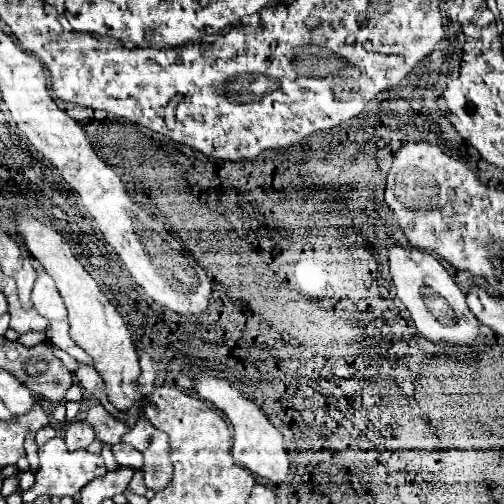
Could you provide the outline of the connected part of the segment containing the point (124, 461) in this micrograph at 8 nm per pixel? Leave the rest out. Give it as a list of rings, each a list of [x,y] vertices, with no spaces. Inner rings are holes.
[[[116,443],[112,445],[112,453],[116,457],[116,463],[122,467],[132,467],[132,469],[140,469],[144,463],[144,457],[140,455],[140,451],[136,451],[134,447],[128,447],[126,443]]]

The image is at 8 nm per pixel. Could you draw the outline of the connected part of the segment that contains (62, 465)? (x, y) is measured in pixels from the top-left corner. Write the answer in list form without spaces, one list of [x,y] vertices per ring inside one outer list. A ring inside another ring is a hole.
[[[54,437],[48,443],[44,443],[38,449],[40,455],[40,469],[36,473],[36,483],[26,489],[22,493],[24,503],[32,503],[36,497],[40,495],[48,495],[48,497],[64,497],[64,495],[76,495],[84,485],[88,485],[92,479],[106,475],[106,467],[104,467],[104,459],[100,453],[90,453],[88,449],[80,449],[80,451],[68,451],[66,443],[62,437]]]

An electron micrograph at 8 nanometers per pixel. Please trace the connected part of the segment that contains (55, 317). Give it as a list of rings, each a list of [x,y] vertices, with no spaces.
[[[42,273],[36,283],[34,283],[34,291],[32,291],[32,301],[36,305],[36,311],[46,317],[48,321],[64,321],[66,319],[66,307],[60,301],[60,295],[54,293],[54,297],[46,295],[50,287],[46,287],[48,277],[46,273]]]

